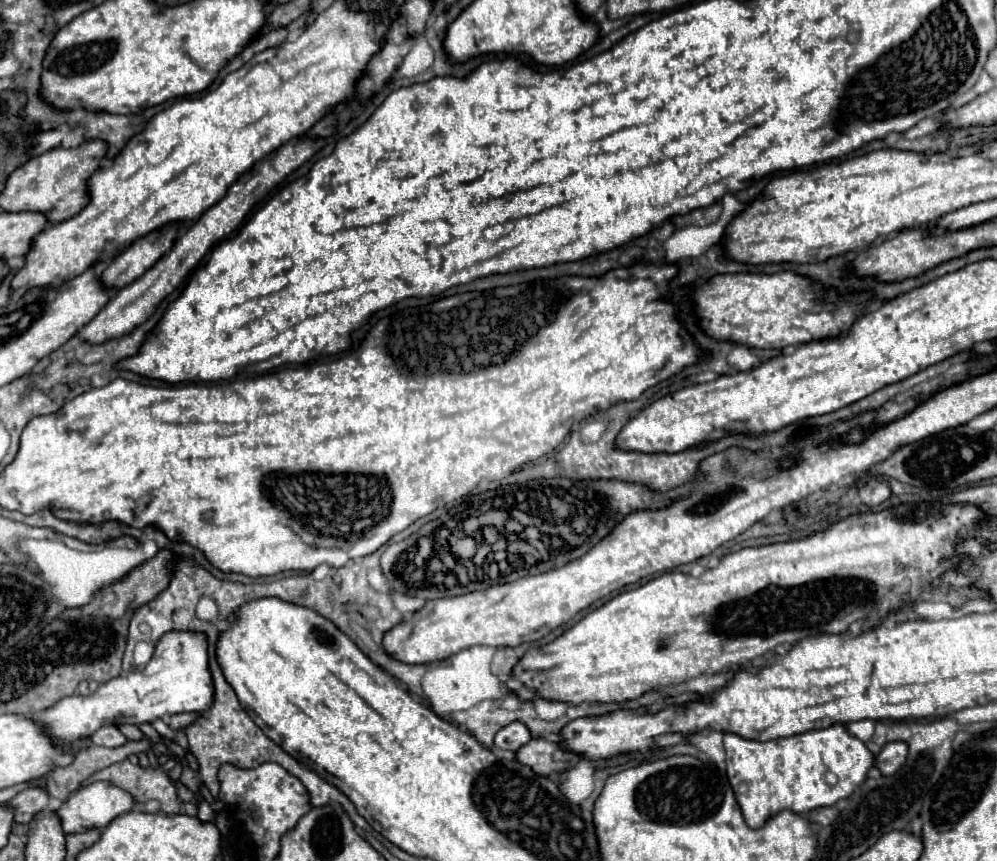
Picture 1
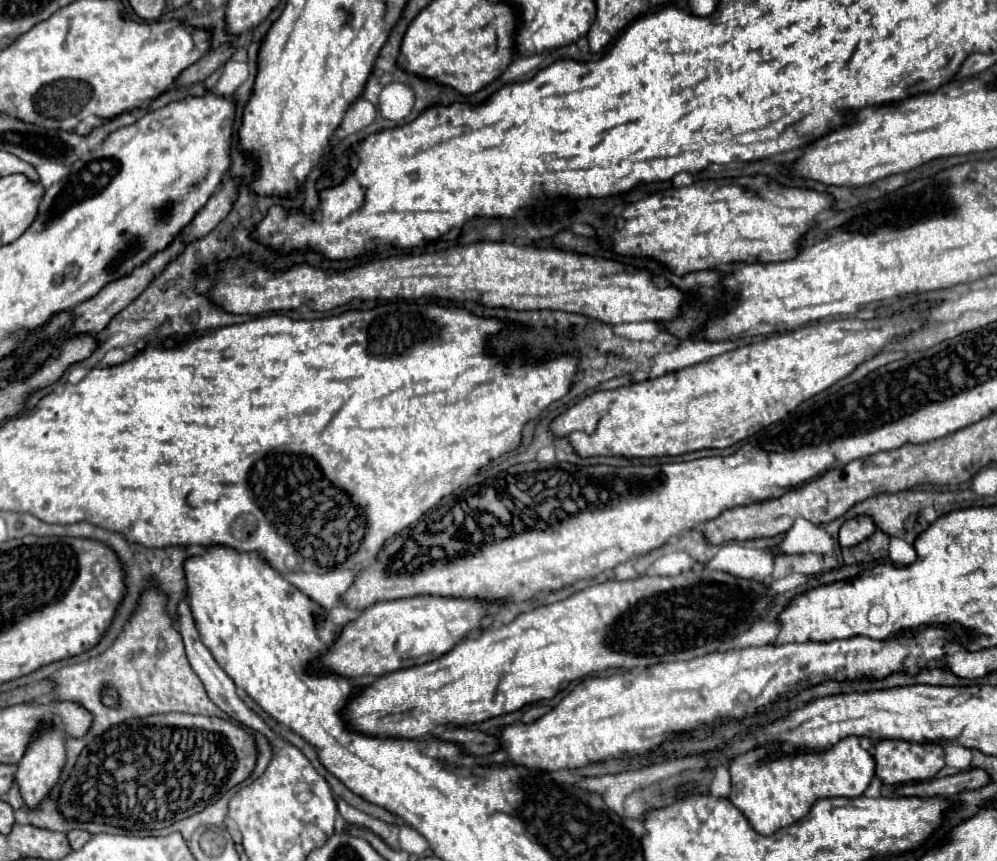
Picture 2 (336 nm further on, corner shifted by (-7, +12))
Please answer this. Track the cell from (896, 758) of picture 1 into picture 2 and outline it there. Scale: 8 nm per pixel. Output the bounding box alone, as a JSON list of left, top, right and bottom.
[875,740,943,784]

